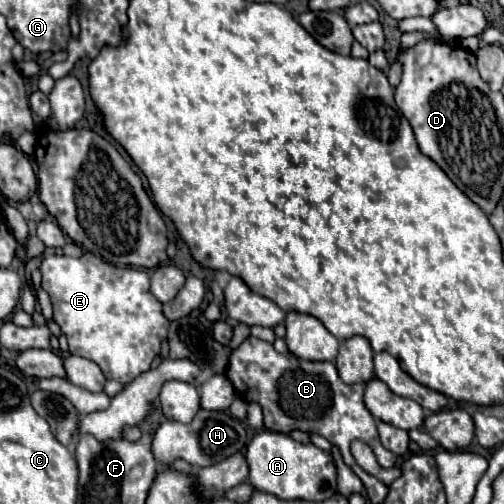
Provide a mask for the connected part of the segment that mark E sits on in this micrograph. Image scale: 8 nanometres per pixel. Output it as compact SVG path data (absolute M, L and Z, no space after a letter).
M84 252L80 258L70 256L46 256L40 264L42 288L48 292L54 306L54 322L68 338L70 354L96 362L104 376L120 384L130 384L142 372L150 370L152 360L160 352L160 344L168 334L168 320L162 314L162 304L150 292L150 276L140 268L118 268L104 262L92 252Z

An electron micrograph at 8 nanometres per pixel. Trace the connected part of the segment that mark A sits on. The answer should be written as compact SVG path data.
M262 430L246 448L246 460L250 466L248 482L262 492L274 494L282 500L328 500L336 492L336 466L330 452L316 448L314 444L302 444L284 432Z

